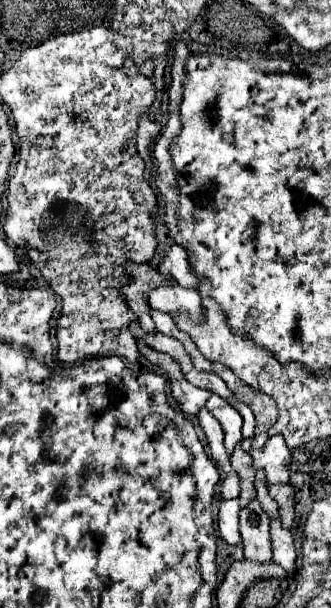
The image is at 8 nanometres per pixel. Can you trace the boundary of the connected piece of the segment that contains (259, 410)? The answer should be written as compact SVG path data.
M214 364L214 372L226 382L226 386L232 390L232 394L242 400L244 404L250 406L250 410L256 416L256 434L252 438L252 448L262 448L264 442L268 440L268 428L276 422L278 418L278 410L276 410L276 402L260 392L260 390L252 390L248 384L240 382L240 378L236 378L236 374L232 374L232 370L228 370L222 364Z

